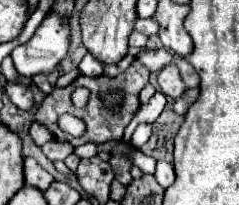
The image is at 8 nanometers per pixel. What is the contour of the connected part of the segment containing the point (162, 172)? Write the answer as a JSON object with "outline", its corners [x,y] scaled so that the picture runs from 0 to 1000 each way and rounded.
{"outline":[[[665,780],[665,790],[657,790],[657,829],[649,829],[649,868],[657,868],[657,888],[665,888],[682,917],[715,907],[724,878],[732,878],[724,800],[707,800],[707,790],[690,790],[690,780]]]}

